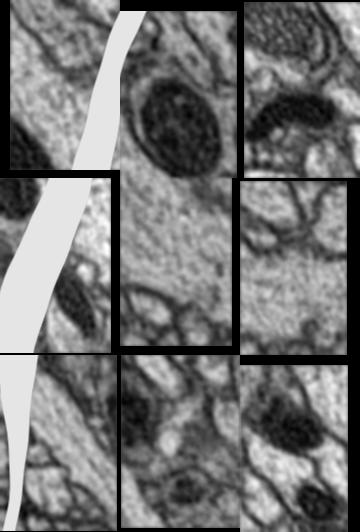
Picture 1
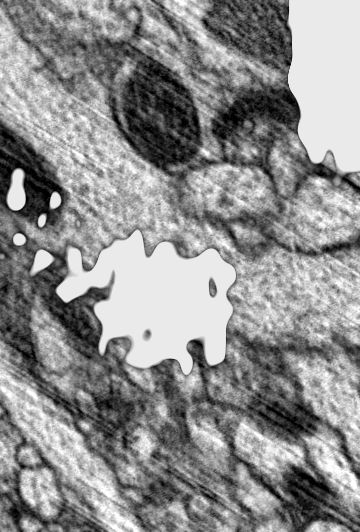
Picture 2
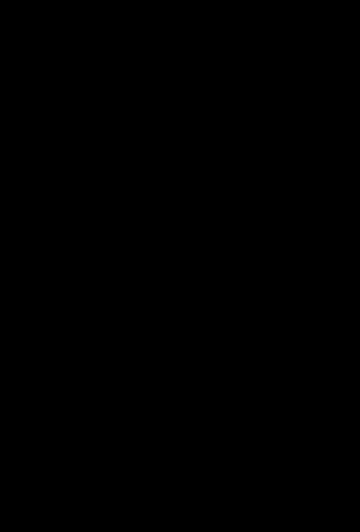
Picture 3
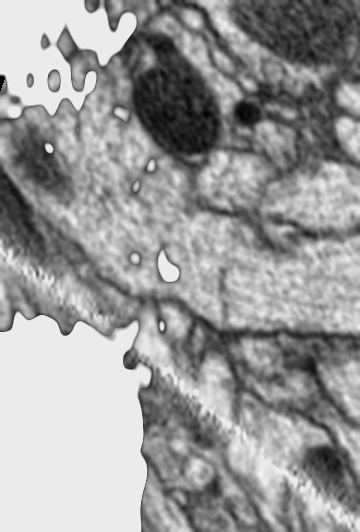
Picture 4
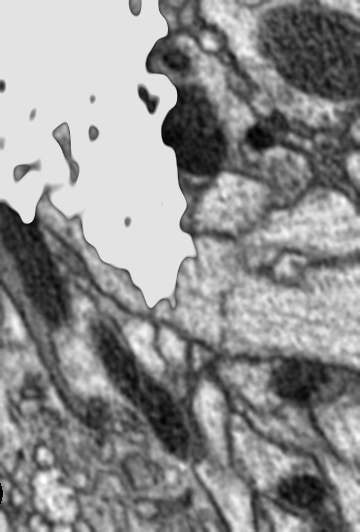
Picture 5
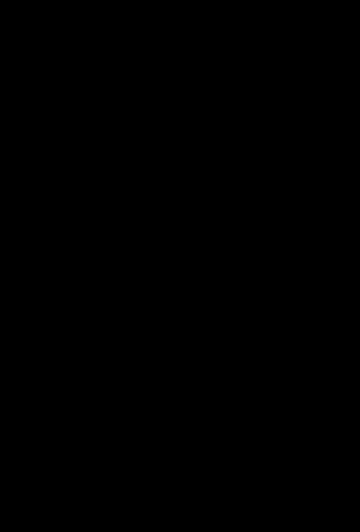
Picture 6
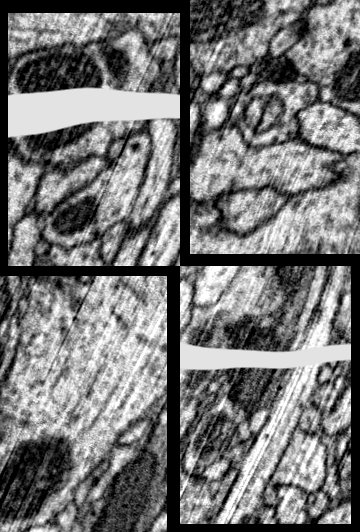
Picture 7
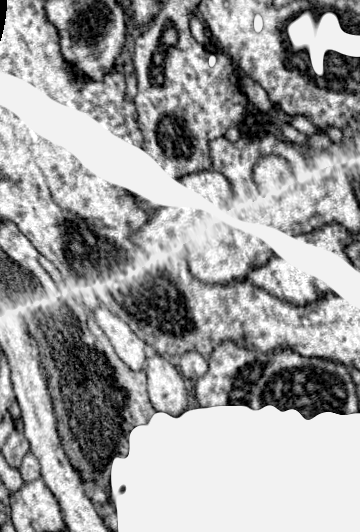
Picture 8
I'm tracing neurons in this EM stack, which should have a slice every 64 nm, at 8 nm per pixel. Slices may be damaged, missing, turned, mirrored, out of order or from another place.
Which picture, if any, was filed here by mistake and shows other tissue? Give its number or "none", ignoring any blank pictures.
none

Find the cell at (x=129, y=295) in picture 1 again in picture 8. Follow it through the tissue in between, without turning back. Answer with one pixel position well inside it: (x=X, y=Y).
(x=167, y=392)

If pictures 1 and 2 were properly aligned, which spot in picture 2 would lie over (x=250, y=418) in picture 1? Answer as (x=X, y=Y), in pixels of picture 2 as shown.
(x=236, y=405)

